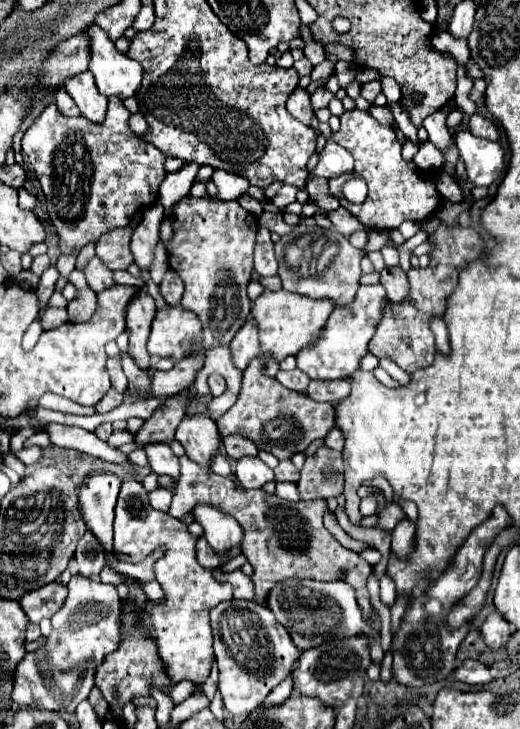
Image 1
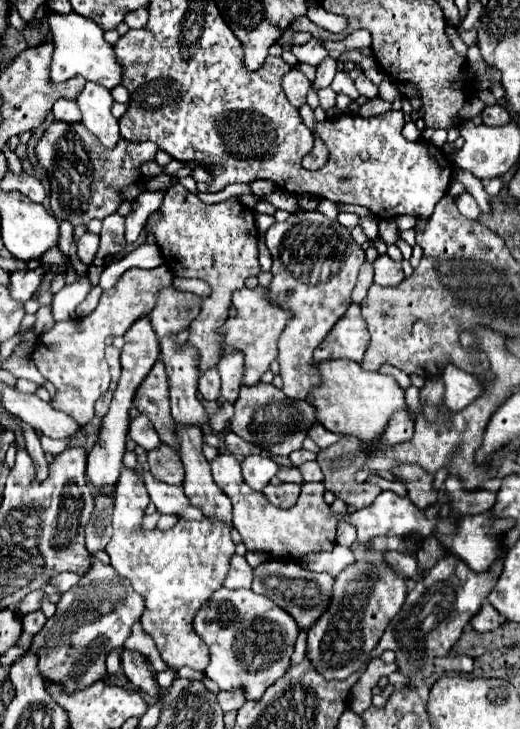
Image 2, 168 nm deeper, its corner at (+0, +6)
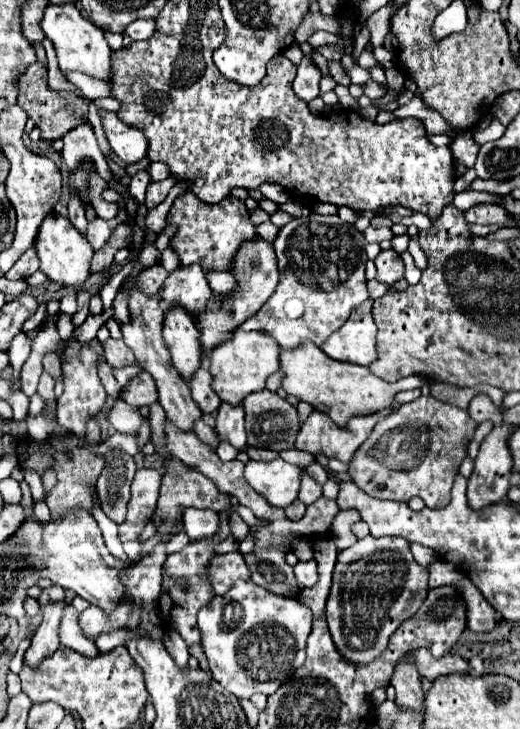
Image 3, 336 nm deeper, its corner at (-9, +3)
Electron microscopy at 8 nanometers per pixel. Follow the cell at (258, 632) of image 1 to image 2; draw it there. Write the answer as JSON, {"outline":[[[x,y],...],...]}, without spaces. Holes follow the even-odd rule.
{"outline":[[[220,588],[218,592],[214,592],[204,608],[198,610],[198,616],[194,618],[194,630],[210,648],[210,664],[206,668],[206,676],[214,680],[220,690],[240,690],[246,700],[258,700],[266,692],[266,688],[286,672],[300,632],[290,614],[282,612],[282,608],[278,608],[266,596],[254,594],[252,590],[244,588]],[[274,652],[278,658],[270,660],[268,656],[272,656]]]}

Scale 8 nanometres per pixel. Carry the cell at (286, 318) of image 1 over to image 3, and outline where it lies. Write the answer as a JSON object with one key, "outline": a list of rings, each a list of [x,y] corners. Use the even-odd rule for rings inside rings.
{"outline":[[[233,332],[233,335],[215,347],[209,353],[209,371],[213,375],[213,391],[221,401],[231,403],[233,407],[241,405],[249,393],[265,389],[265,381],[269,375],[279,371],[279,351],[281,347],[271,339],[271,335],[263,332]]]}

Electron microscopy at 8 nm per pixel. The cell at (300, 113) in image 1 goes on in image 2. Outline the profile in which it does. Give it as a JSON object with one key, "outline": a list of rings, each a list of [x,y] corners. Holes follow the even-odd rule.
{"outline":[[[292,68],[288,72],[288,76],[284,76],[284,80],[282,80],[282,88],[286,92],[286,98],[294,108],[300,108],[306,104],[306,94],[308,94],[310,86],[312,86],[310,80],[296,68]]]}

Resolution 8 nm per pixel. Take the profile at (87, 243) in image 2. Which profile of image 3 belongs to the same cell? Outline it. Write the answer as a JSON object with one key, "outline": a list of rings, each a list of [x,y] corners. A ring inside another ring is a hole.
{"outline":[[[125,208],[121,209],[115,218],[108,221],[101,219],[101,217],[95,217],[95,219],[89,221],[89,225],[87,225],[87,231],[85,231],[87,241],[89,241],[89,243],[95,247],[95,251],[97,251],[99,247],[103,247],[103,245],[107,243],[107,239],[111,237],[115,225],[125,222],[127,222],[127,212]]]}

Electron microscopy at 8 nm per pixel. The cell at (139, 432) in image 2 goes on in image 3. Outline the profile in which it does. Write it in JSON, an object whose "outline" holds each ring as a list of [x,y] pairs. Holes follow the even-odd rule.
{"outline":[[[115,399],[113,407],[107,413],[107,419],[117,431],[137,431],[139,425],[143,423],[143,417],[137,407],[131,407],[129,403],[123,403],[123,399]]]}

